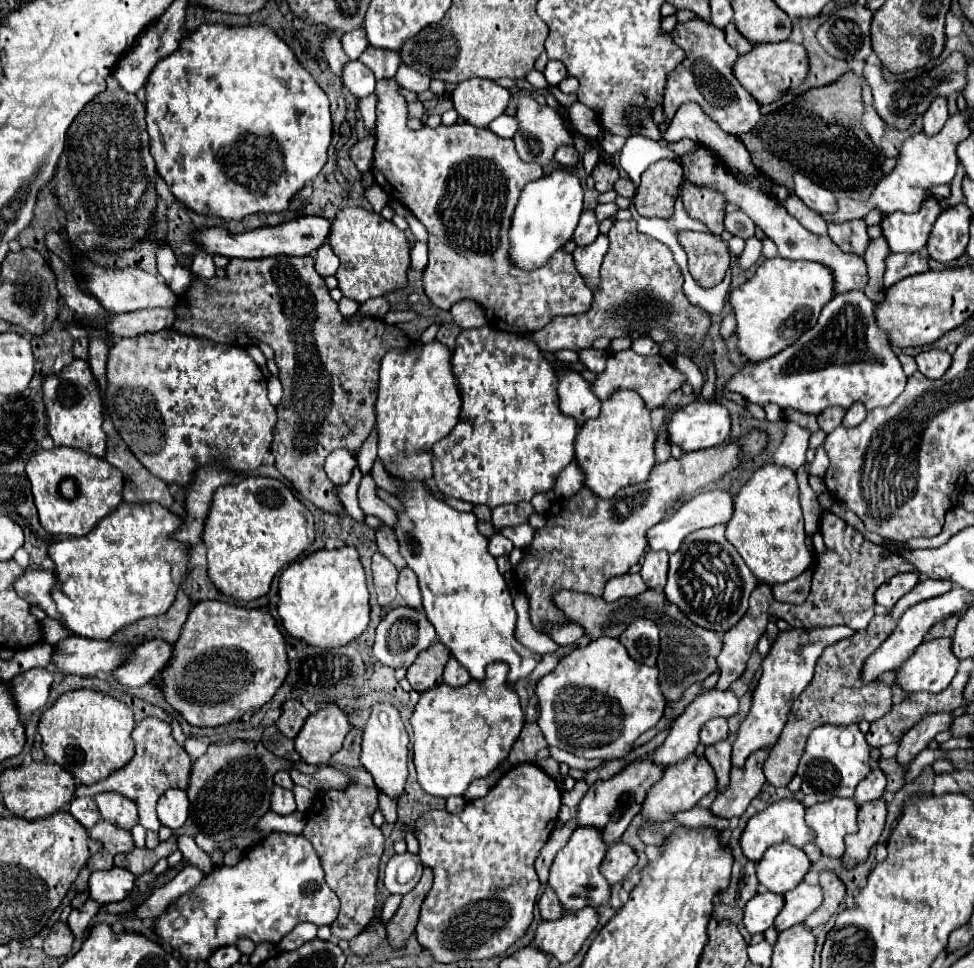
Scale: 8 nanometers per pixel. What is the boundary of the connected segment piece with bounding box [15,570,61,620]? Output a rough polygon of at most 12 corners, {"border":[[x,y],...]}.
{"border":[[27,570],[15,592],[61,620],[51,590],[53,570]]}

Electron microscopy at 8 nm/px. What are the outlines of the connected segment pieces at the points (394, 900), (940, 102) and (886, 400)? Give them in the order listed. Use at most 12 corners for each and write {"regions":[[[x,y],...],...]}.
{"regions":[[[399,894],[387,898],[381,914],[383,924],[397,912]],[[937,96],[923,114],[923,132],[935,134],[947,122],[947,100]],[[835,294],[817,324],[727,382],[759,406],[889,406],[907,376],[875,304]]]}

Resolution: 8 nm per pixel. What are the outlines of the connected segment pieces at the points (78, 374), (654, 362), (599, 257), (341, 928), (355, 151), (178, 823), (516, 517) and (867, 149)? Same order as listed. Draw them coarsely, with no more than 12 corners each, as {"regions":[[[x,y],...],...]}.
{"regions":[[[85,360],[43,378],[49,434],[105,458],[103,402]],[[609,354],[599,400],[635,390],[649,410],[687,382],[661,354]],[[607,236],[575,248],[575,268],[593,292],[599,288]],[[369,772],[321,794],[301,834],[341,900],[335,938],[375,916],[385,836]],[[372,136],[351,148],[359,172],[371,170],[375,139]],[[167,790],[157,802],[163,826],[181,828],[189,814],[187,792]],[[529,502],[491,510],[495,530],[525,524],[533,514]],[[845,74],[739,136],[785,188],[867,200],[883,176]]]}

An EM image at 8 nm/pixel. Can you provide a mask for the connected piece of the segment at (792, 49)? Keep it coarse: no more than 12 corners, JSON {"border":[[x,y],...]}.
{"border":[[755,44],[733,74],[763,106],[807,78],[805,48]]}

